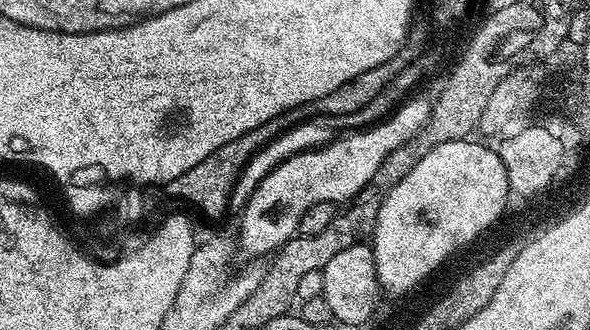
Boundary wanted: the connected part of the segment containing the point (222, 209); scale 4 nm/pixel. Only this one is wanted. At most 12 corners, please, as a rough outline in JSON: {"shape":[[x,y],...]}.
{"shape":[[288,111],[212,151],[167,181],[206,217],[224,216],[232,187],[256,151],[299,125]]}

